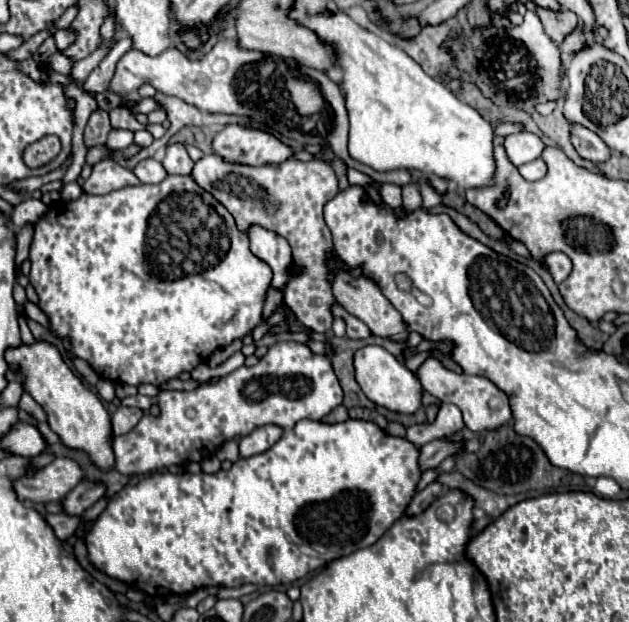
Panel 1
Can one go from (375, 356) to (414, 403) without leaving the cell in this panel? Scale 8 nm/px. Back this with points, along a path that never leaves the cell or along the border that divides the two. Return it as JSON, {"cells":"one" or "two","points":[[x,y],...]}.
{"cells":"one","points":[[391,364]]}

